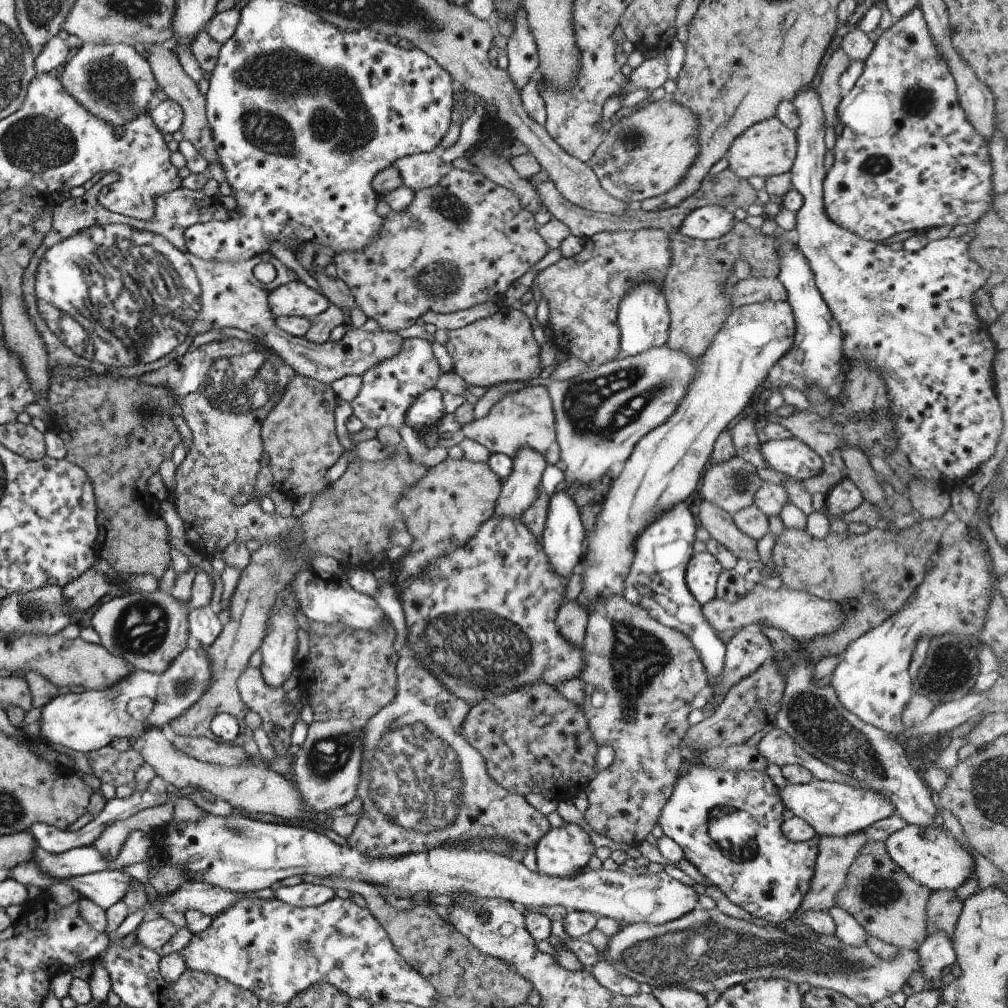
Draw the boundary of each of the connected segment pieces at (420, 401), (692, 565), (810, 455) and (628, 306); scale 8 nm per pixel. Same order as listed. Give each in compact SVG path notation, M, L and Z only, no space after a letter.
M434 387L421 392L405 412L405 424L415 432L433 432L446 413L444 396Z
M712 553L692 554L685 568L684 577L687 590L697 604L703 606L706 602L718 596L717 577L722 571L719 562Z
M797 437L766 440L760 444L759 452L767 467L798 481L822 470L821 457Z
M653 282L635 284L623 298L617 308L617 326L619 328L619 344L623 355L635 356L653 346L663 346L667 342L670 323L669 308L662 286Z

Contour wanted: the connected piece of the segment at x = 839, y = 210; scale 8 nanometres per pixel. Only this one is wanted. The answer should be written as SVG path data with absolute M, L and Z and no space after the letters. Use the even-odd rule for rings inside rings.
M913 6L905 16L894 21L893 25L875 40L871 54L864 60L863 72L852 79L853 88L846 95L842 95L837 106L837 124L834 128L835 141L831 150L833 162L823 178L821 200L823 200L823 210L827 214L827 220L841 226L843 230L849 230L857 238L882 243L883 240L888 240L893 234L901 232L913 232L913 230L921 232L939 226L954 227L958 224L970 228L975 220L979 220L989 210L989 202L991 202L991 196L994 194L993 186L991 186L991 161L987 144L965 118L965 113L958 103L954 80L939 53L929 36L919 6Z

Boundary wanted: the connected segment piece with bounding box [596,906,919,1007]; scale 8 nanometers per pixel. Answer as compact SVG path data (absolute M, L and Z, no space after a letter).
M696 906L681 918L660 925L633 923L623 925L619 932L606 938L607 950L597 950L597 963L605 960L613 966L615 972L635 980L637 984L648 984L651 988L665 988L669 984L687 988L697 994L707 992L720 993L735 984L747 982L755 978L781 979L791 984L805 983L810 988L831 989L849 998L859 1006L870 1007L873 1002L886 1001L891 994L901 991L913 972L919 971L919 956L917 951L898 950L889 960L881 960L867 945L855 948L852 946L825 946L819 941L790 936L780 928L772 925L757 926L747 920L735 919L719 911L717 907L704 910Z

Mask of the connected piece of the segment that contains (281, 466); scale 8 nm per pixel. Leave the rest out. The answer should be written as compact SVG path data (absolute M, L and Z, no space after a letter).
M295 374L285 384L283 394L279 396L279 402L267 412L267 416L260 424L261 444L263 444L263 450L269 456L268 468L273 474L276 489L285 494L286 497L295 496L298 499L309 494L311 498L315 498L317 494L321 494L329 486L334 487L334 483L326 482L324 476L344 452L335 435L333 422L333 408L335 408L336 398L330 384Z

